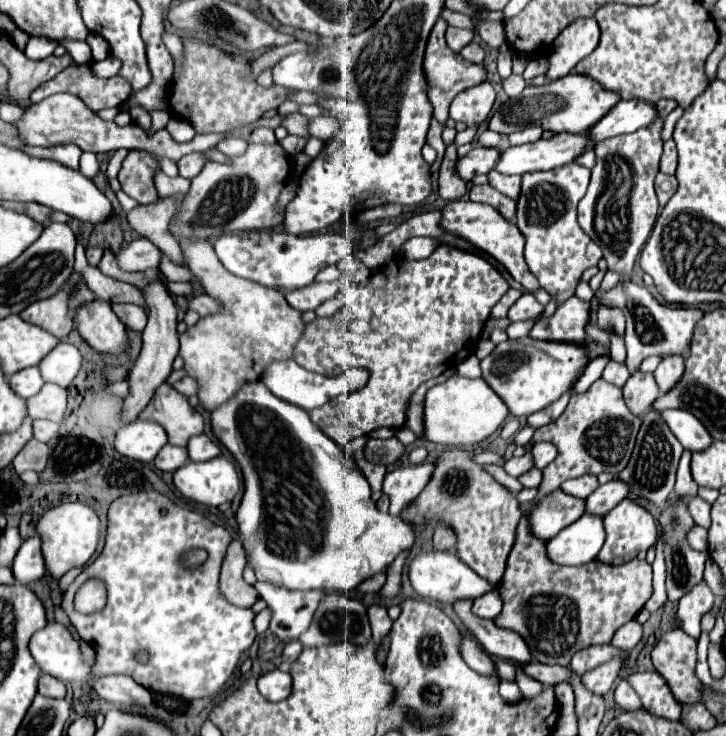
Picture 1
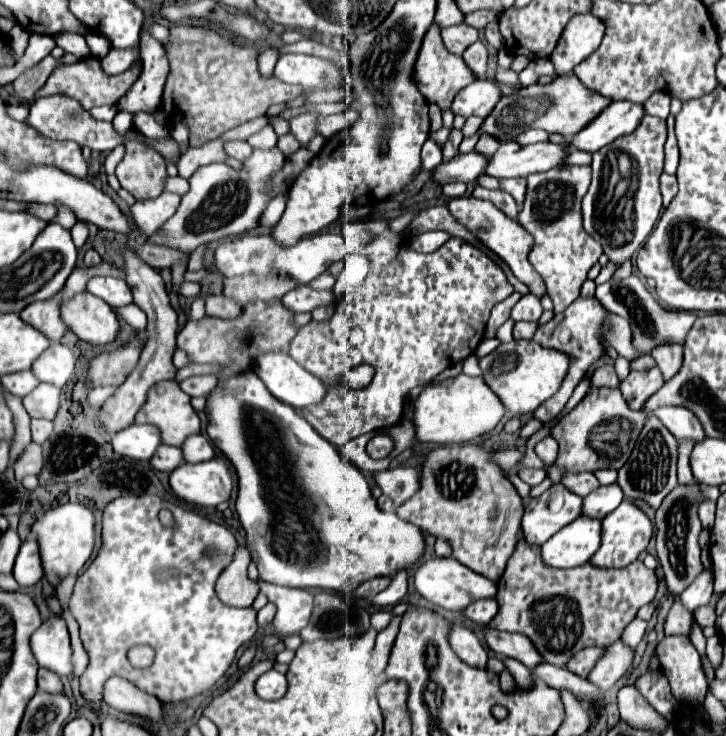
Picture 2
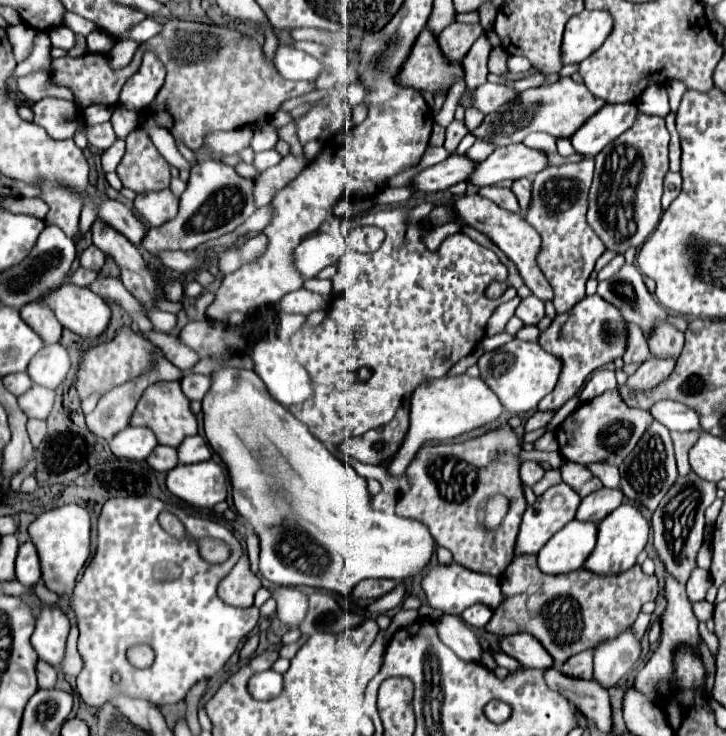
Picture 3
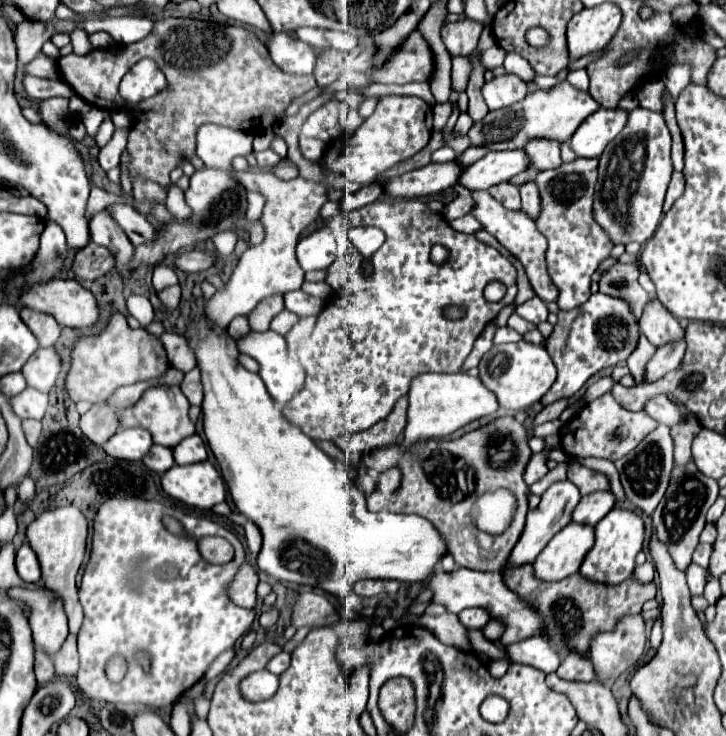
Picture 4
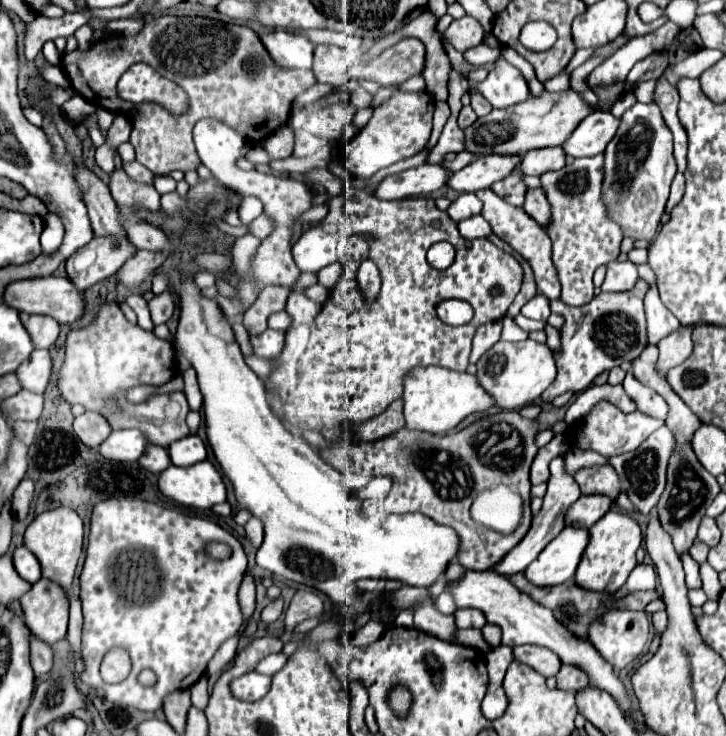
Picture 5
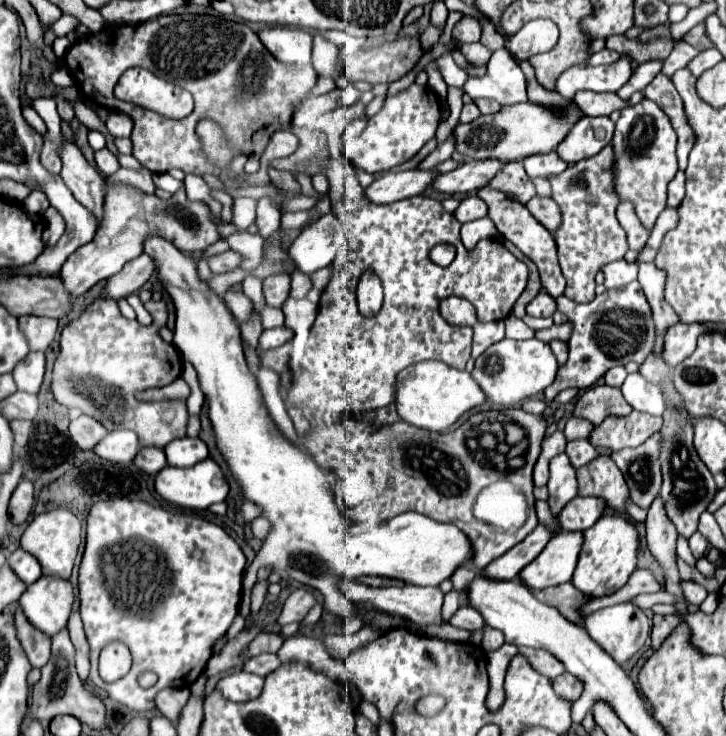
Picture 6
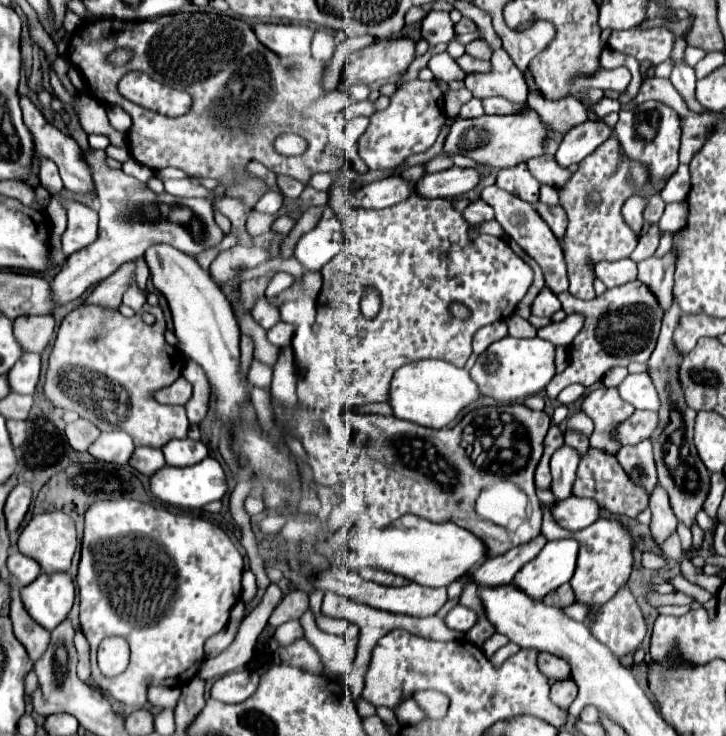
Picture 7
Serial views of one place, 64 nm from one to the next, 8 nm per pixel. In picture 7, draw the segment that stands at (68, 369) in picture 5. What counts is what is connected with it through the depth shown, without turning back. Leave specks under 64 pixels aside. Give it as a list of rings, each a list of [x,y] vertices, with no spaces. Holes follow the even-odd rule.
[[[92,304],[70,312],[62,320],[50,354],[44,392],[54,406],[78,412],[102,432],[120,428],[134,438],[136,446],[162,448],[174,438],[186,438],[188,418],[184,406],[158,404],[152,392],[182,376],[184,358],[164,340],[162,308],[144,304],[144,312],[156,316],[152,326],[144,324],[140,316],[124,318],[118,310]]]

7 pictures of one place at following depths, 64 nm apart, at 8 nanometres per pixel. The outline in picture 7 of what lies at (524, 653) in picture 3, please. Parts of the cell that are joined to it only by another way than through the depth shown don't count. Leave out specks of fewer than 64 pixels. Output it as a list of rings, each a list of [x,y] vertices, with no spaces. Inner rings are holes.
[[[540,652],[538,654],[538,668],[550,680],[562,680],[562,678],[570,676],[568,664],[564,660],[560,660],[558,656],[548,654],[548,652]]]

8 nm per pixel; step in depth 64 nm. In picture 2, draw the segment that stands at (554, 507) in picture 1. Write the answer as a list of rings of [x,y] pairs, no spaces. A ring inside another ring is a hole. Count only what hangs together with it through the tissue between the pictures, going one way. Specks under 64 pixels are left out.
[[[554,484],[540,498],[534,498],[522,518],[522,534],[528,544],[542,546],[562,526],[574,522],[582,514],[582,498],[568,492],[562,484]]]

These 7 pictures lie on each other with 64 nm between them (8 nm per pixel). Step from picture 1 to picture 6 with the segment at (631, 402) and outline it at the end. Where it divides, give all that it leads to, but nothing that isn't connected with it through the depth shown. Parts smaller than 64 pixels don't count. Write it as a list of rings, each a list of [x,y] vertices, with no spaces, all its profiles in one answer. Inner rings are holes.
[[[678,322],[672,326],[664,338],[662,346],[662,360],[668,366],[676,366],[682,360],[686,360],[694,350],[696,350],[696,338],[706,332],[704,326],[700,324],[682,324]]]

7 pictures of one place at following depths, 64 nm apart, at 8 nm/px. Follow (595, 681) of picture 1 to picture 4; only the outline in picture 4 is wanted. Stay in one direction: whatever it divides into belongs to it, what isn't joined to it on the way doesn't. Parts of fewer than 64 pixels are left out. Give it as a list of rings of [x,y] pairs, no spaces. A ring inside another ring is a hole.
[[[640,614],[624,616],[614,632],[596,634],[590,644],[590,658],[596,670],[596,680],[612,684],[616,678],[638,662],[644,652],[646,630]]]

